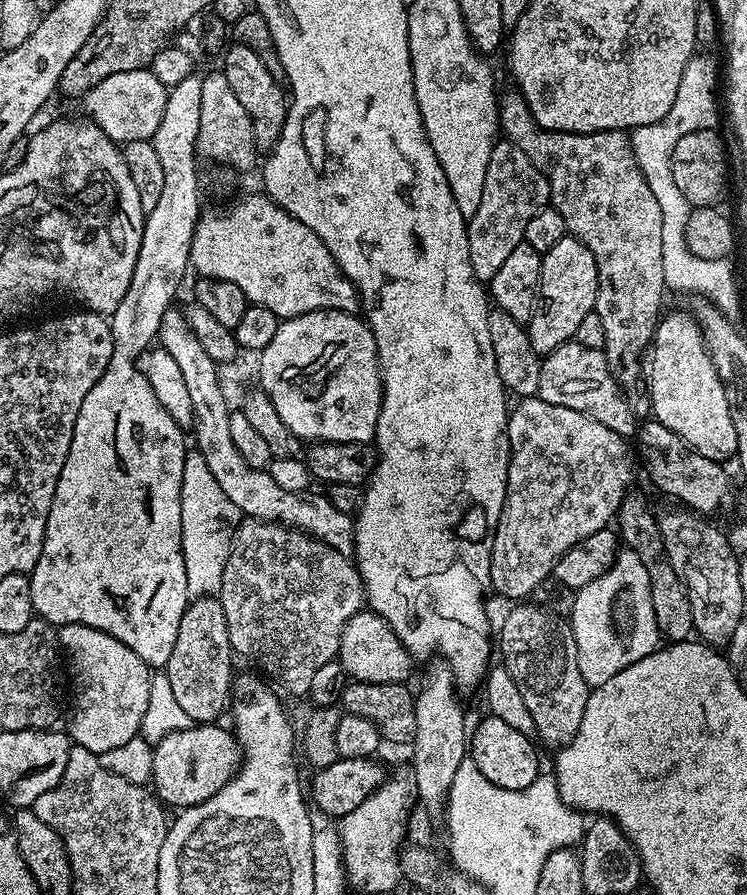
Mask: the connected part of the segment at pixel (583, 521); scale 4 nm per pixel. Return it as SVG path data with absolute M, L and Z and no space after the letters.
M539 395L525 396L517 404L520 405L517 408L515 405L508 417L508 485L492 547L490 585L493 593L496 591L512 600L508 602L531 597L532 591L553 575L558 558L562 558L570 546L613 523L621 502L633 487L632 475L637 464L633 449L632 452L628 449L629 441L610 430L610 426L602 426L602 422L578 410L570 410L570 406L554 406L554 402L541 400Z

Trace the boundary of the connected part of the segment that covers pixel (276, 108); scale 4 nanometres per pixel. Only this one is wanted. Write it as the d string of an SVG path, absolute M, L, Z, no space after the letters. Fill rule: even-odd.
M233 43L223 53L222 60L224 60L222 71L226 82L230 82L230 88L234 90L234 94L238 94L238 102L242 102L242 106L246 106L246 114L250 114L252 119L257 149L264 154L273 151L276 143L280 141L290 107L281 81L274 74L270 74L270 70L266 70L262 58L258 58L258 54L254 54L254 50L250 50L250 46Z

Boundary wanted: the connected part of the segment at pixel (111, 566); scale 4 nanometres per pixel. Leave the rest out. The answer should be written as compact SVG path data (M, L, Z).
M134 266L134 278L126 290L126 298L118 302L118 306L110 314L112 333L114 334L114 354L110 358L110 366L102 374L102 378L86 394L86 402L82 402L82 410L78 414L78 422L74 426L74 438L70 446L70 454L62 466L62 474L58 478L58 486L54 494L54 502L50 506L50 514L46 522L46 534L42 554L38 558L36 567L32 569L32 593L34 594L34 606L36 616L41 620L47 620L55 626L66 624L81 624L82 626L94 626L94 630L102 630L118 642L130 646L138 658L149 666L167 666L170 662L170 654L174 654L174 642L178 642L178 626L182 622L182 614L188 609L190 597L187 592L186 563L183 561L183 522L181 490L183 486L183 464L186 455L184 448L185 429L158 402L158 394L150 386L147 375L136 365L136 359L143 357L145 352L140 349L140 267Z

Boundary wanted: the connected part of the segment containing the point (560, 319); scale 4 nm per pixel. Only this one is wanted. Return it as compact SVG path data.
M571 234L564 237L540 257L540 299L536 313L526 327L530 346L541 354L552 352L575 337L578 325L593 312L598 294L598 266L594 254Z

